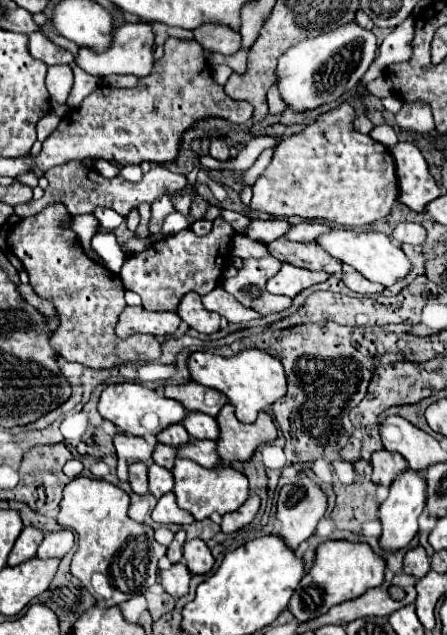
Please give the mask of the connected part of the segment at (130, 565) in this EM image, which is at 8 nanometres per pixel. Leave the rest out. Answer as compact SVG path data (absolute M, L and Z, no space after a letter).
M73 478L65 490L59 504L57 524L65 530L73 530L79 536L79 548L71 562L71 572L83 582L91 592L91 576L95 572L105 574L113 582L113 598L101 600L103 606L117 606L135 594L143 594L149 586L157 582L157 562L165 556L167 548L157 544L153 538L153 528L147 524L133 522L127 516L129 496L107 480L99 478Z

